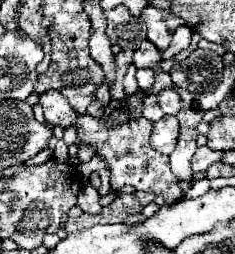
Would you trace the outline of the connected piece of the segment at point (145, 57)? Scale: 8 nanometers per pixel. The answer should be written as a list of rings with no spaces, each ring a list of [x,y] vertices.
[[[142,41],[142,45],[134,51],[134,65],[136,67],[156,67],[156,63],[162,59],[162,51],[150,41]]]

